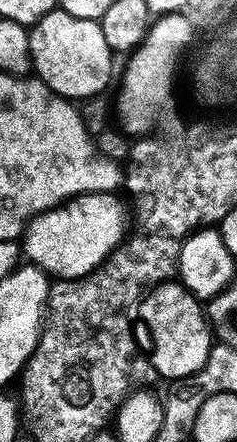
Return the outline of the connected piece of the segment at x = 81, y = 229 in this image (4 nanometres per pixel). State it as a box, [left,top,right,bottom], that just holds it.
[23,191,126,279]

